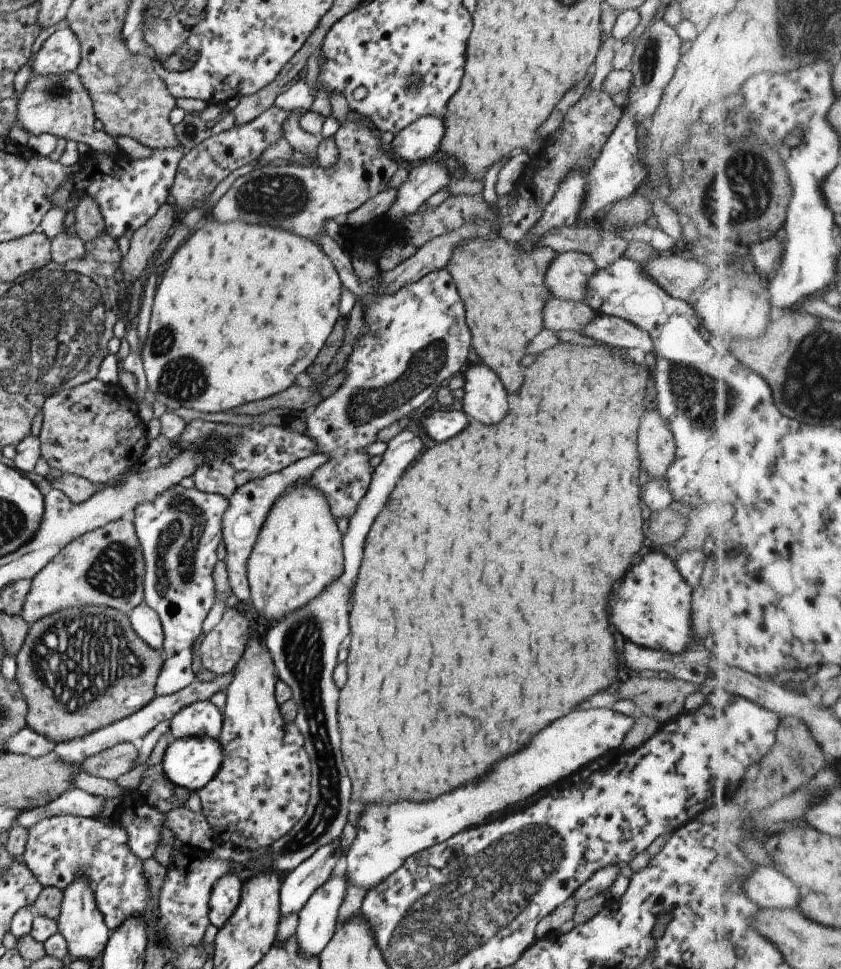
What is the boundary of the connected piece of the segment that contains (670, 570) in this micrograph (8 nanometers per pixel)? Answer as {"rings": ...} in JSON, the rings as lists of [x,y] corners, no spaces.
{"rings":[[[664,549],[651,551],[634,564],[624,580],[616,582],[608,596],[610,622],[630,642],[650,650],[668,654],[682,654],[696,645],[696,634],[691,626],[692,589],[675,566],[673,555]]]}

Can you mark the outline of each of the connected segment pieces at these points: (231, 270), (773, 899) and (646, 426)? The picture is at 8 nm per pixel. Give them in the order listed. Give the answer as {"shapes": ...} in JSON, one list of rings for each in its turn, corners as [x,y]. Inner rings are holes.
{"shapes":[[[[206,216],[171,256],[169,268],[163,277],[159,278],[156,287],[149,330],[141,350],[148,388],[154,393],[155,402],[167,406],[168,411],[176,408],[192,408],[200,412],[222,412],[222,410],[230,410],[246,402],[256,402],[256,400],[268,398],[286,390],[295,382],[296,376],[306,371],[314,362],[334,330],[336,321],[340,318],[338,306],[342,286],[335,264],[316,241],[273,226],[258,226],[258,224],[254,226],[246,222],[222,224]]],[[[760,865],[746,880],[748,897],[764,910],[792,908],[800,902],[800,888],[776,867]]],[[[656,410],[646,412],[638,432],[638,454],[644,468],[642,476],[665,480],[675,454],[675,442],[668,422]]]]}

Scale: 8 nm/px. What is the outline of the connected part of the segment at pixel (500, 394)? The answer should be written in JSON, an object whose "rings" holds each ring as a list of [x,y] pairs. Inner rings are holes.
{"rings":[[[480,363],[470,366],[465,373],[463,389],[462,410],[470,418],[482,424],[496,424],[506,416],[506,390],[488,365]]]}

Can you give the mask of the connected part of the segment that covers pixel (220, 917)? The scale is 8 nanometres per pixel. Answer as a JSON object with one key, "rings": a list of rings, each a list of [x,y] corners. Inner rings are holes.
{"rings":[[[230,871],[214,883],[209,900],[209,921],[220,928],[232,916],[241,897],[242,880]]]}

